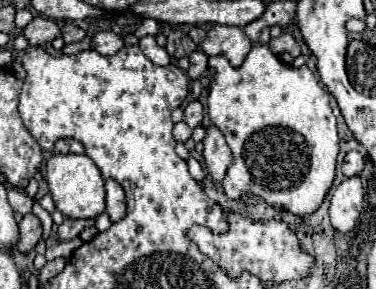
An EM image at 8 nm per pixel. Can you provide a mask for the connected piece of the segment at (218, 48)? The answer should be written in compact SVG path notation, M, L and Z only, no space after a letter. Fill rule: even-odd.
M214 24L208 30L206 40L198 48L206 56L226 56L230 60L230 64L238 66L246 58L246 52L250 52L252 44L242 28Z

